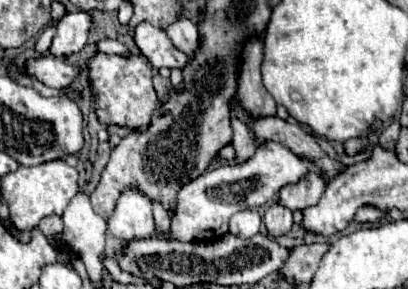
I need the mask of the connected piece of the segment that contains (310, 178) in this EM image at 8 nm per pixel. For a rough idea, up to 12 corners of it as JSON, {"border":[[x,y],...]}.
{"border":[[306,173],[302,181],[280,189],[280,203],[288,209],[316,205],[326,179]]}

